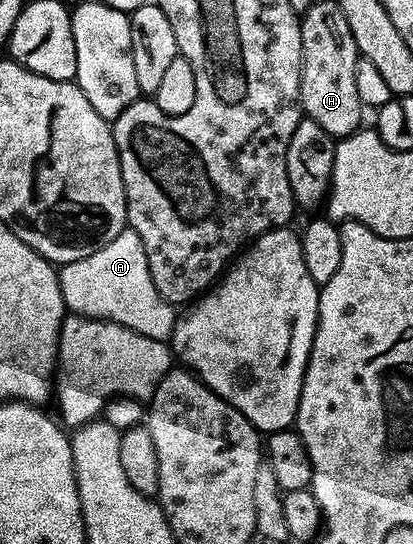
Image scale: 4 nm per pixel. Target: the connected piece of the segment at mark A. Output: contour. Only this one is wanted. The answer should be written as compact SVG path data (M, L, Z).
M125 229L113 241L93 253L58 268L63 306L77 315L90 315L92 319L108 319L120 323L142 335L170 336L175 328L176 308L153 285L145 245L136 231Z

